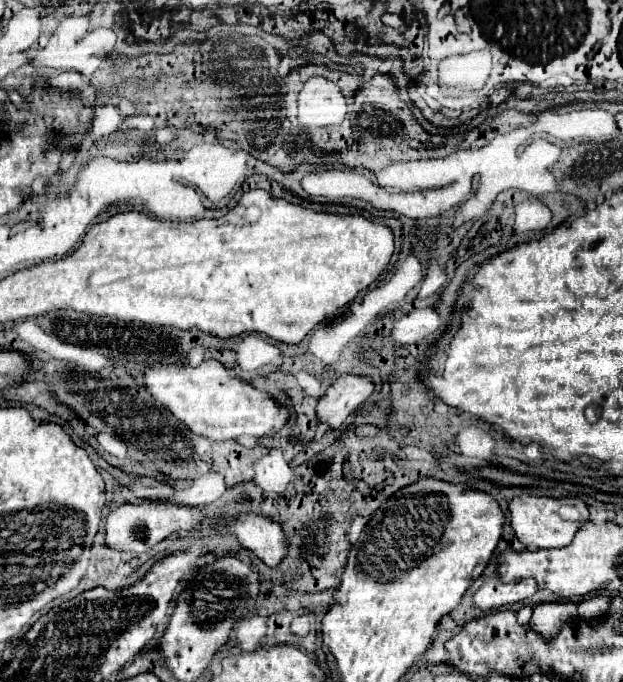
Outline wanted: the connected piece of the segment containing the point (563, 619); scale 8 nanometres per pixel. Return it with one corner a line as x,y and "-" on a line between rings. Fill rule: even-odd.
544,603
534,607
534,615
528,623
536,633
544,635
544,639
552,639
558,629
562,629
562,623
572,623
578,619
578,611
574,603
568,605
558,605
558,603

